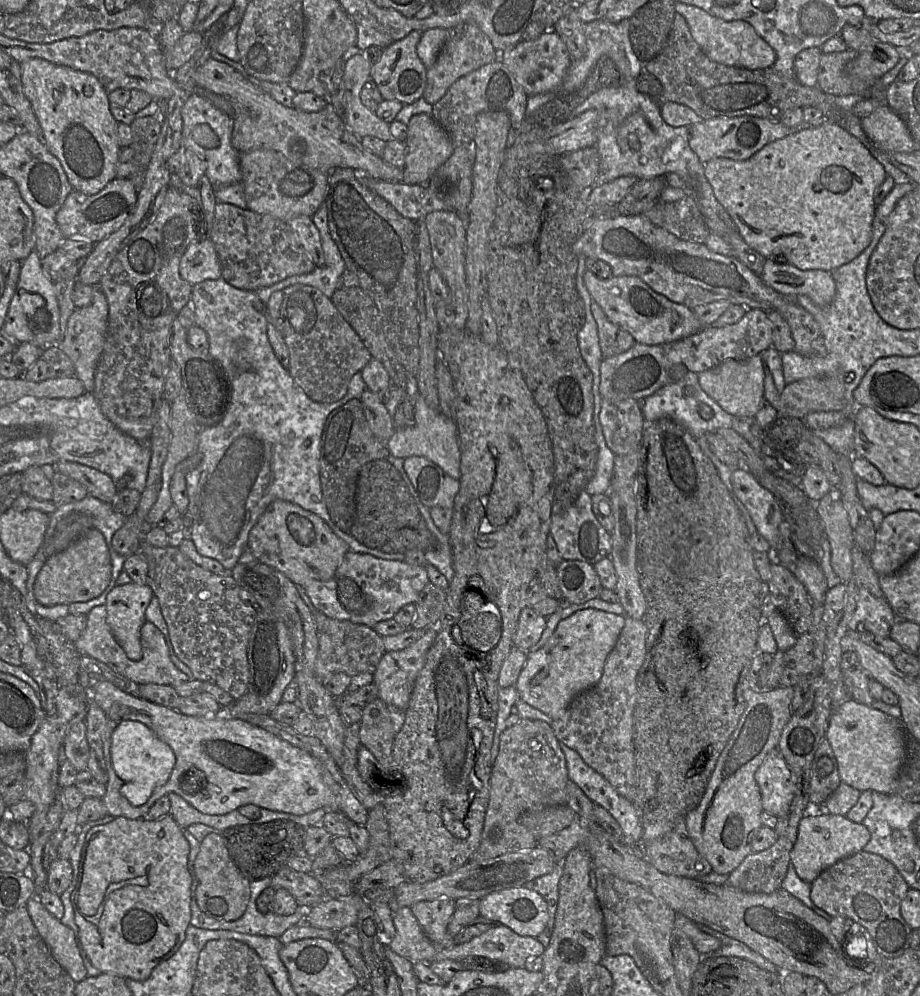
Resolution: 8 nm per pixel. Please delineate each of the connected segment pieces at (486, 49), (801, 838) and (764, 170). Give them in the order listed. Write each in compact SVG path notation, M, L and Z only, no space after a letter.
M467 22L465 24L462 36L452 41L446 41L435 63L427 70L423 99L430 104L441 99L460 77L498 60L499 52L494 49L488 36L475 23Z
M810 812L800 820L798 837L790 853L791 864L798 876L811 884L822 871L839 860L863 851L869 840L870 832L862 823L828 812Z
M829 121L770 142L747 160L711 159L704 164L704 176L715 198L752 249L778 264L827 272L852 261L870 243L877 206L874 194L887 177L867 147Z

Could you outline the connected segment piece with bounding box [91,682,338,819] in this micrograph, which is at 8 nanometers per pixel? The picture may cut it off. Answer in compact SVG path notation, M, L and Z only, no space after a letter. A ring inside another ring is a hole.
M110 682L97 684L91 690L91 698L105 712L107 718L103 733L103 752L108 782L102 800L111 816L143 818L159 798L172 792L208 815L224 815L247 804L294 815L304 815L319 808L338 810L334 794L323 781L318 761L299 747L258 726L224 715L187 716L176 709L132 696ZM124 720L145 724L173 750L176 757L168 781L156 787L149 800L141 806L133 806L122 794L124 782L112 764L112 735ZM189 768L193 769L191 784L184 785Z

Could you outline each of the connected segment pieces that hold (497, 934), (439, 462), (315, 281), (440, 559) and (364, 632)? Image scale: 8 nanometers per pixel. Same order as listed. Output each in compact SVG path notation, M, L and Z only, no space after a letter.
M494 924L468 942L438 949L431 961L461 961L478 956L505 967L523 968L529 958L541 957L545 948L534 937L521 936L502 924Z
M415 394L414 399L414 424L409 427L396 429L386 444L391 456L407 458L419 456L435 463L446 474L459 480L460 449L457 437L457 427L452 419L427 405L424 398Z
M324 201L311 219L320 233L325 257L324 265L316 266L310 273L290 276L271 286L257 289L255 294L264 305L273 292L293 284L305 284L314 287L328 298L331 298L333 293L342 287L342 274L346 270L346 266L336 243L330 235Z
M418 501L421 515L426 521L429 530L436 536L438 543L434 550L424 553L425 559L432 564L450 582L454 576L452 552L447 534L443 534L433 523L429 510Z
M320 611L311 613L316 623L319 641L315 675L334 698L340 699L348 692L351 677L360 673L374 673L387 652L383 637L367 625L332 619Z

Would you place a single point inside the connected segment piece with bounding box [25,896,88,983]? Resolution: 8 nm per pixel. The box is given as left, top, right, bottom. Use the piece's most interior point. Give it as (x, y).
(60, 939)

